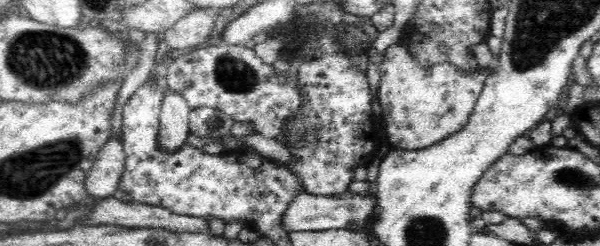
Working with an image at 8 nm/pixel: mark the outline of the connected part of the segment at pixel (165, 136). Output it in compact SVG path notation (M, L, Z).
M171 90L166 91L158 117L157 141L162 151L175 153L184 146L190 133L188 120L190 111L187 100L181 94Z

